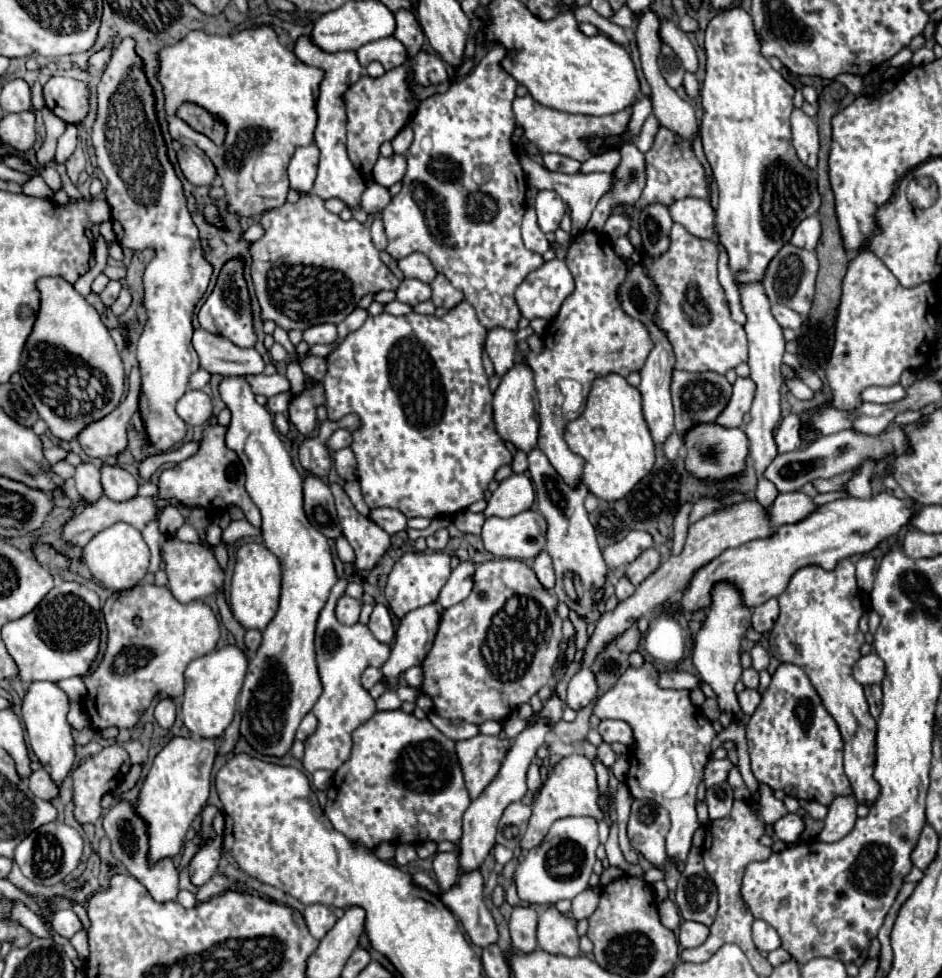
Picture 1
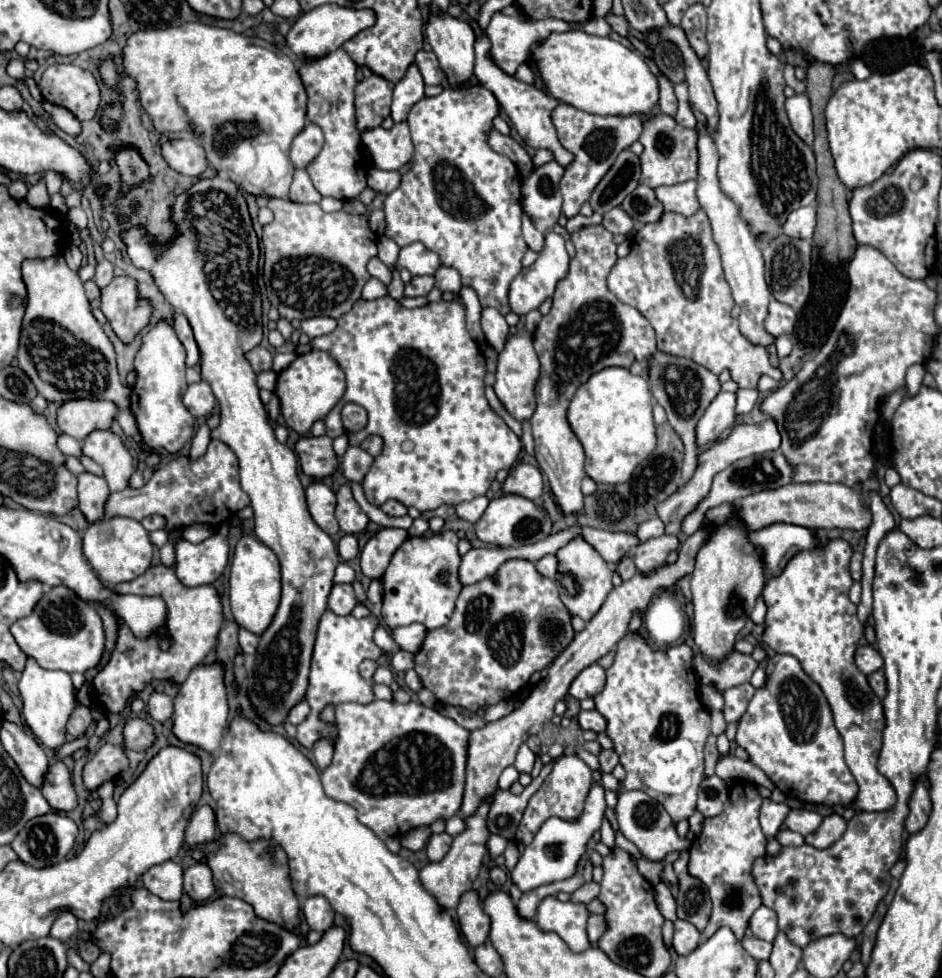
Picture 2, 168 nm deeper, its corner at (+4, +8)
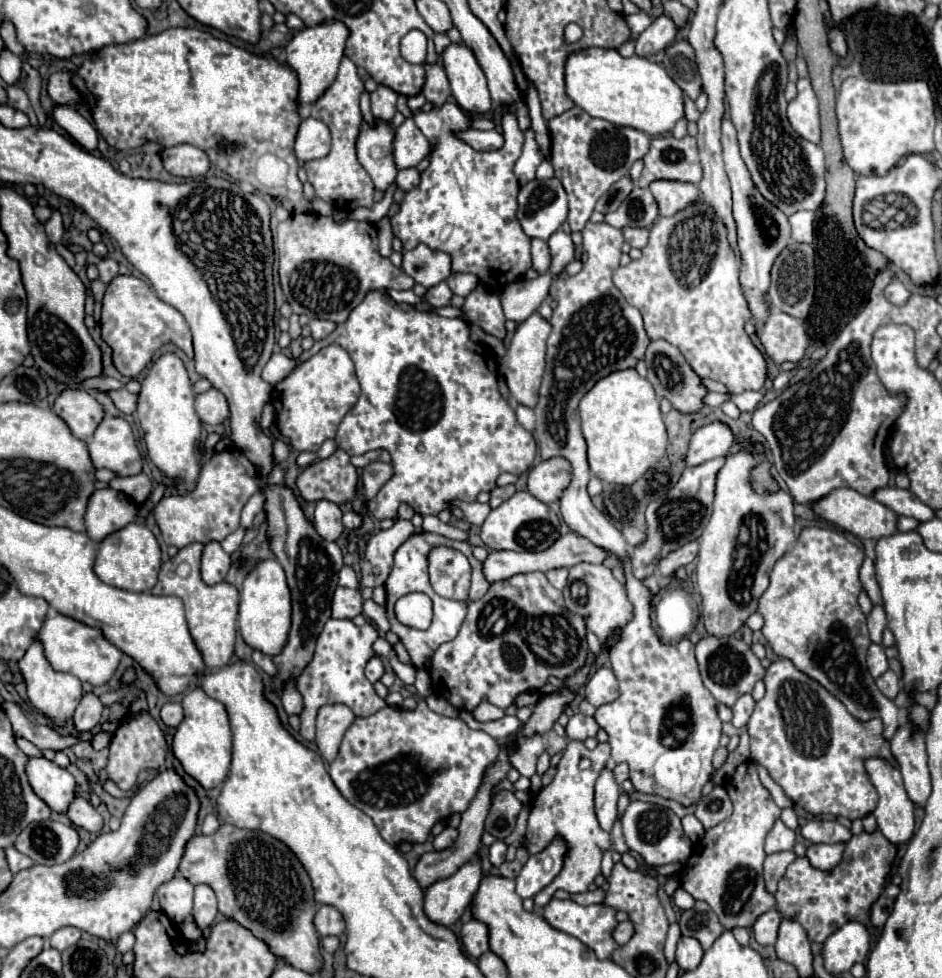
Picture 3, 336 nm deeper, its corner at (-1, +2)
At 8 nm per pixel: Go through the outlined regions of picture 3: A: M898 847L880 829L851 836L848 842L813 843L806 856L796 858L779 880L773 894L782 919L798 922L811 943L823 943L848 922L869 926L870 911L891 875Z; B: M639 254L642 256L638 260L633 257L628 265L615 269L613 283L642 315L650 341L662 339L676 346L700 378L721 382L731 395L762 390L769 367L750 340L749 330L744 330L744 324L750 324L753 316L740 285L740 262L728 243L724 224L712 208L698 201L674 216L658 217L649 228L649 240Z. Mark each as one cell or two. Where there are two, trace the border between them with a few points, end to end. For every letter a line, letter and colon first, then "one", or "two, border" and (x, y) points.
A: two, border (845, 842), (842, 856), (832, 869), (826, 870), (815, 867), (807, 859), (806, 855)
B: one

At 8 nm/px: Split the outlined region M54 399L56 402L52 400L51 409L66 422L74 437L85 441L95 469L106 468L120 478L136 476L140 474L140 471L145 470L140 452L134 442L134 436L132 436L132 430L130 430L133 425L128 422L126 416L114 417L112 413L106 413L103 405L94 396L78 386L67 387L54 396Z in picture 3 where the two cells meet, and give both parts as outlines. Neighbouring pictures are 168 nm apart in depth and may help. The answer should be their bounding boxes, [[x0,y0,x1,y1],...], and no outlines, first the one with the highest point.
[[51,386,105,441],[85,413,145,478]]

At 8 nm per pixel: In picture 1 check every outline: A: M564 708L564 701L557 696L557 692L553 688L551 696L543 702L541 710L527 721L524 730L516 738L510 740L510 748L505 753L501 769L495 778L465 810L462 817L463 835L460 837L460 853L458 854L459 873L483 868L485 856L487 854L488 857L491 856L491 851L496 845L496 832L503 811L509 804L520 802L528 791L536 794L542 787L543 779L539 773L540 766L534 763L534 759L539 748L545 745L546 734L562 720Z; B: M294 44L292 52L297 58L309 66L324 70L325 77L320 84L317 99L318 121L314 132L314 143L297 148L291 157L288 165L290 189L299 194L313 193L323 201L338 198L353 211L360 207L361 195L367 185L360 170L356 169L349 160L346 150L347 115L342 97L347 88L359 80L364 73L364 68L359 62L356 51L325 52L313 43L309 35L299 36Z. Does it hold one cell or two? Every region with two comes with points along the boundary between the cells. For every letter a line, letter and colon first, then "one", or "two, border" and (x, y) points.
A: two, border (533, 763), (527, 768), (526, 772), (525, 781), (528, 790)
B: two, border (315, 143), (319, 155), (315, 178), (309, 190), (310, 192)

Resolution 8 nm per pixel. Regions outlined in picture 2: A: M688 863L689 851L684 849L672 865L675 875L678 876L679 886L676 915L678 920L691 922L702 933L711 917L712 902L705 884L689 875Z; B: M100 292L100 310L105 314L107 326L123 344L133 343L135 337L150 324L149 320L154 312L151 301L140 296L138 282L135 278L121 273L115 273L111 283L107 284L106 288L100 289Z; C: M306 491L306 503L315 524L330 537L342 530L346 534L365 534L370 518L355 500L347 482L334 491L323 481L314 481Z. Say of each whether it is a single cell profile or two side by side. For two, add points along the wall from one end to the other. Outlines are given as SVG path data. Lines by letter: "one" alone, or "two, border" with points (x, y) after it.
A: one
B: one
C: two, border (336, 491), (334, 517), (340, 529)

